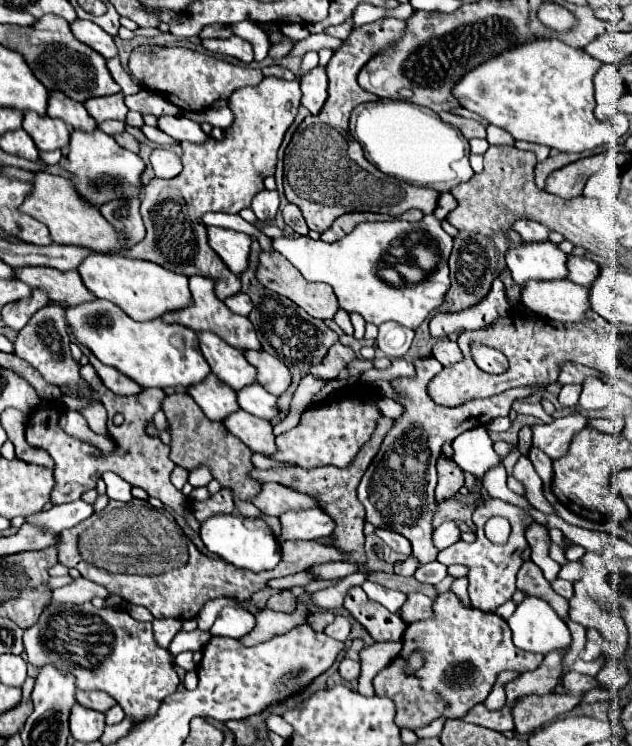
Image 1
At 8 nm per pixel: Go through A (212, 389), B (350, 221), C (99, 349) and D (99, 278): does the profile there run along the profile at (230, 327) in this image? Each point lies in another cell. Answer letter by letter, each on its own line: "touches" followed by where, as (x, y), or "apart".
A: apart
B: apart
C: touches (179, 323)
D: touches (187, 305)

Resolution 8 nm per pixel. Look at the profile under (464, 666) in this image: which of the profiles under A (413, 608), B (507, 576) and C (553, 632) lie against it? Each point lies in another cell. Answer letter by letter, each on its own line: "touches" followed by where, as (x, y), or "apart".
A: touches (429, 617)
B: touches (481, 609)
C: touches (520, 647)

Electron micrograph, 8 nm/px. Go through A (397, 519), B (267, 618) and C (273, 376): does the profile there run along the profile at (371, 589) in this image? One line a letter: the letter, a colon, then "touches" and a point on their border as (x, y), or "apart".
A: apart
B: apart
C: apart

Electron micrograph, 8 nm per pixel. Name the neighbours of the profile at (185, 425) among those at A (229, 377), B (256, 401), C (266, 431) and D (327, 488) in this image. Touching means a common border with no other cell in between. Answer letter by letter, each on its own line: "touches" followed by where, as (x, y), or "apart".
A: apart
B: apart
C: touches (237, 437)
D: touches (253, 477)

